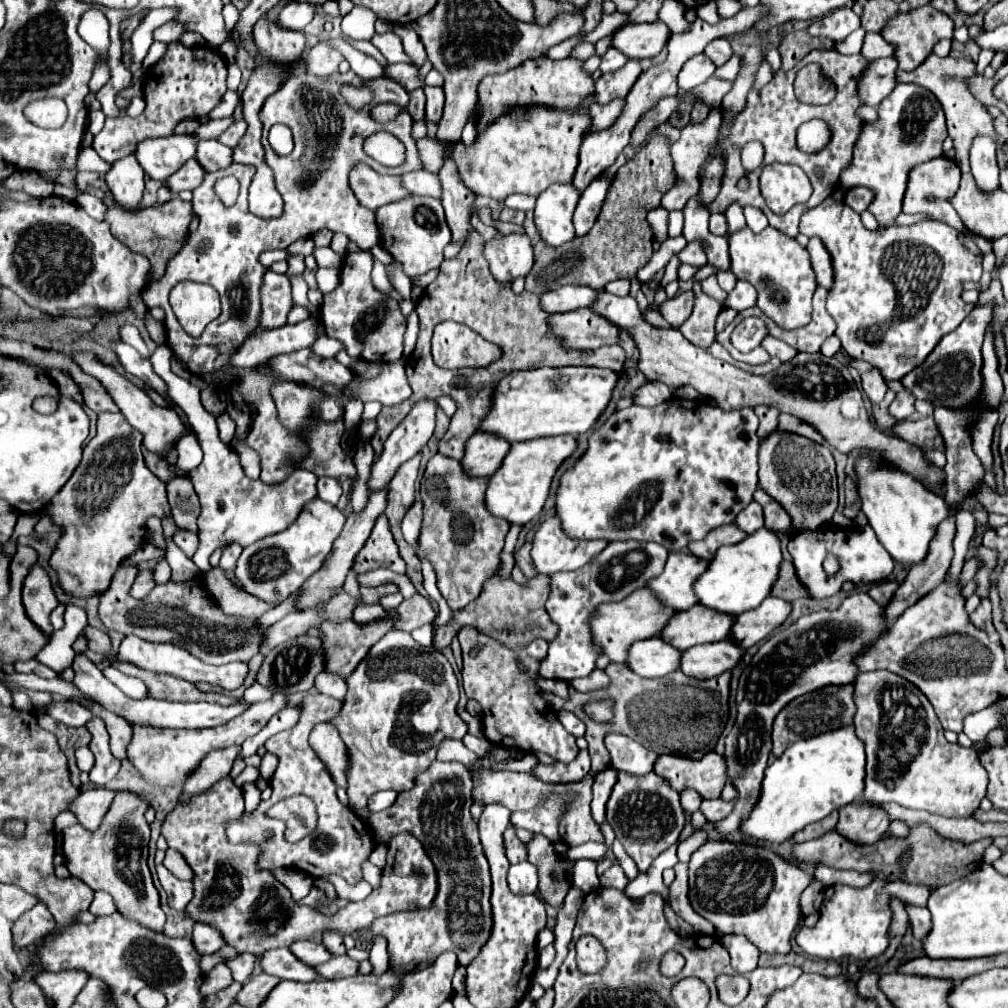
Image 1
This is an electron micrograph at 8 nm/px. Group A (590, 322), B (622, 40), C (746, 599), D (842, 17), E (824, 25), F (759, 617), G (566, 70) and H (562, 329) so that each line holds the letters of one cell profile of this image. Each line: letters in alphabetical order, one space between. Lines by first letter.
A H
B
C
D E
F
G

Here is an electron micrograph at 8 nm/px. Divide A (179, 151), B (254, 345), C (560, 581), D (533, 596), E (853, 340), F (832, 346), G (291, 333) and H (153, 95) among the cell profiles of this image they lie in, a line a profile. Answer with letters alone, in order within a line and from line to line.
A
B G
C
D
E
F
H

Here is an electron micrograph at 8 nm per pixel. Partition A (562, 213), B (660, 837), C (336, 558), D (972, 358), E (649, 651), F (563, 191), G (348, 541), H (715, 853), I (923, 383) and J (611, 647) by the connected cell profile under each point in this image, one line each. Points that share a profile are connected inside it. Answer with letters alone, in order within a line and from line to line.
A F
B
C G
D I
E
H
J

